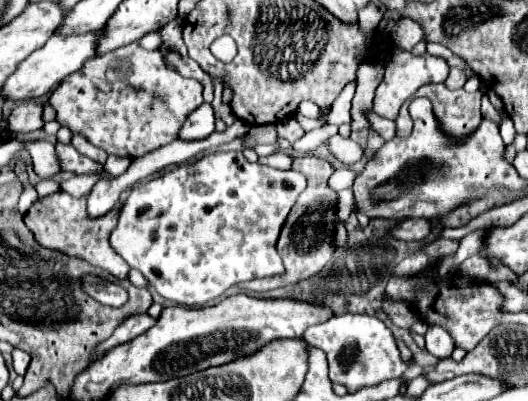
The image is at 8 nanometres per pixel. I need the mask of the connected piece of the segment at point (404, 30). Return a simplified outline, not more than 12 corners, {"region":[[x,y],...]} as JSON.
{"region":[[402,17],[392,31],[392,39],[411,51],[424,40],[416,20]]}

